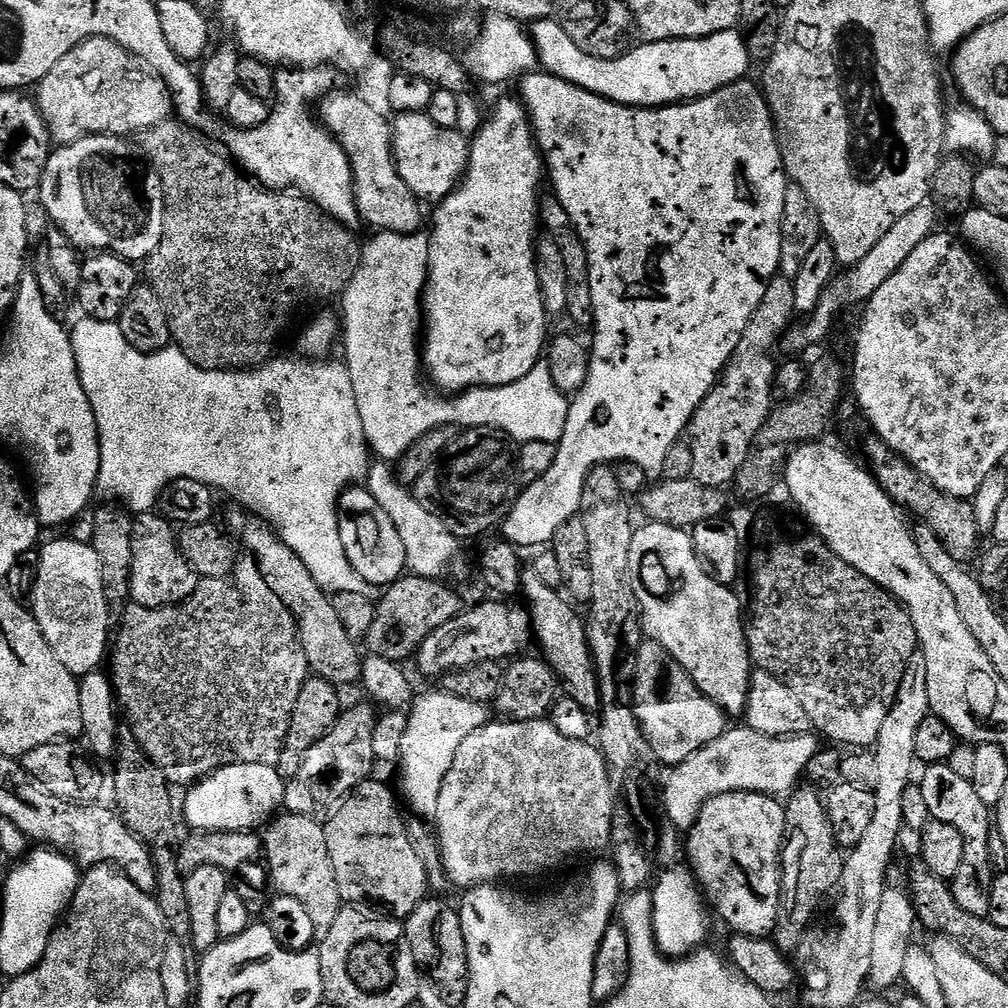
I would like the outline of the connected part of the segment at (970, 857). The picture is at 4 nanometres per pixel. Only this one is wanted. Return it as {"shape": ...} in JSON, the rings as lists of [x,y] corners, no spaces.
{"shape":[[[947,762],[927,765],[923,771],[924,777],[920,780],[918,791],[920,799],[926,802],[929,817],[957,828],[966,842],[966,855],[956,876],[980,876],[980,872],[994,872],[988,861],[988,839],[994,830],[990,805],[978,798],[978,790],[974,790],[972,781],[954,774]]]}

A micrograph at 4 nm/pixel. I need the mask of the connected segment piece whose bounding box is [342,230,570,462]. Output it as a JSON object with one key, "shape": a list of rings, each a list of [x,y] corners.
{"shape":[[[383,230],[377,231],[373,236],[376,237],[374,237],[369,244],[365,243],[363,245],[358,270],[354,274],[352,281],[348,283],[348,287],[345,288],[342,293],[342,301],[344,300],[344,320],[342,316],[342,344],[344,340],[344,356],[342,355],[342,363],[348,367],[350,383],[354,386],[354,399],[358,402],[358,418],[362,418],[362,430],[368,439],[369,449],[371,449],[375,455],[377,452],[377,454],[380,455],[377,457],[379,457],[381,461],[395,462],[404,456],[406,450],[408,450],[418,438],[422,438],[426,433],[435,428],[446,428],[449,426],[455,426],[460,430],[467,430],[469,428],[493,428],[494,430],[502,430],[511,440],[519,442],[520,444],[525,444],[526,442],[550,442],[555,445],[559,444],[562,438],[562,430],[566,430],[566,414],[568,413],[570,400],[565,392],[558,390],[558,386],[554,386],[554,378],[550,378],[550,370],[548,369],[547,363],[541,362],[536,364],[534,370],[530,370],[530,374],[526,374],[526,378],[518,378],[518,382],[510,382],[506,386],[469,388],[467,392],[449,396],[441,394],[439,391],[429,387],[425,377],[422,375],[422,348],[418,343],[418,333],[422,328],[424,287],[428,285],[429,237],[425,235],[423,231],[402,234],[401,232],[386,232]]]}

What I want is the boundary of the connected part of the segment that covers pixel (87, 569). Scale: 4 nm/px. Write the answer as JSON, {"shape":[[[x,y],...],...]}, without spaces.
{"shape":[[[71,538],[52,540],[45,548],[41,547],[39,553],[36,585],[30,593],[30,611],[46,642],[50,642],[54,654],[58,654],[58,662],[62,662],[70,674],[81,678],[97,671],[103,660],[105,663],[110,648],[110,605],[106,590],[102,590],[102,566],[98,566],[98,554],[94,554],[91,544]]]}

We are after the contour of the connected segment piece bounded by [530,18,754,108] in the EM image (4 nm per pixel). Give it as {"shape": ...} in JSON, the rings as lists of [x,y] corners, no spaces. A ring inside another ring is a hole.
{"shape":[[[549,18],[547,20],[538,20],[531,25],[530,35],[532,45],[536,48],[536,59],[539,67],[543,71],[548,72],[551,76],[562,78],[566,82],[570,82],[574,86],[578,86],[582,90],[590,90],[590,94],[598,94],[602,98],[606,98],[615,104],[625,104],[631,108],[662,108],[669,104],[682,104],[689,100],[701,100],[703,96],[714,94],[719,88],[725,88],[728,84],[733,84],[739,80],[745,79],[749,75],[748,67],[753,67],[754,61],[748,56],[747,42],[739,31],[719,32],[718,34],[710,34],[706,38],[698,38],[697,40],[663,40],[662,42],[647,42],[637,43],[637,48],[629,47],[622,55],[614,58],[594,58],[594,54],[586,54],[586,50],[578,50],[578,46],[574,46],[574,42],[570,42],[570,38],[564,32],[559,19]]]}

